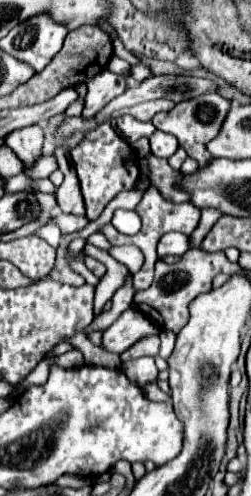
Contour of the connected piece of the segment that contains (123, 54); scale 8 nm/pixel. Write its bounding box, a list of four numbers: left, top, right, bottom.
[112,38,139,65]

